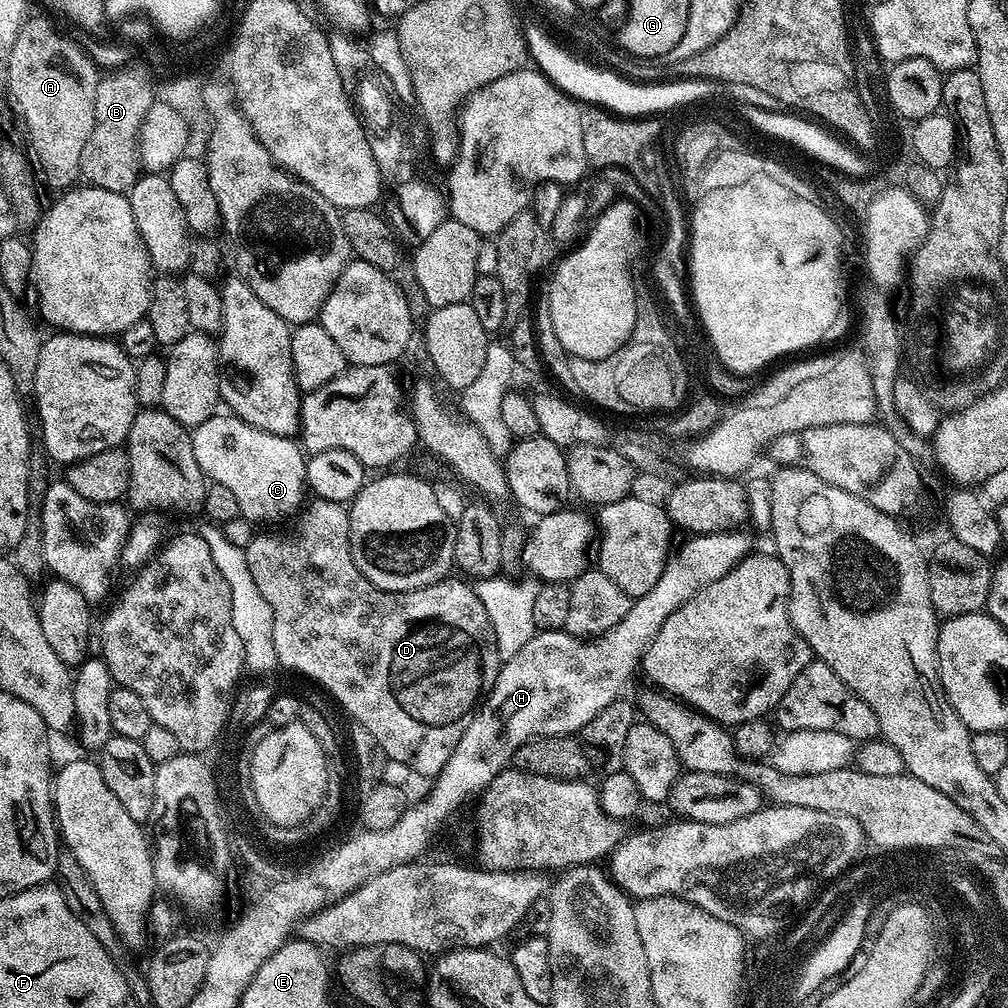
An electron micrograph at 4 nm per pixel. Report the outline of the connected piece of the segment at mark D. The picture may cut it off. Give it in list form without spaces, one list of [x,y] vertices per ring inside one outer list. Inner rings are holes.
[[[319,498],[311,502],[312,505],[308,504],[303,510],[296,512],[283,526],[277,527],[275,529],[277,532],[264,532],[261,536],[260,533],[253,535],[248,547],[244,549],[246,566],[250,566],[250,578],[254,578],[254,583],[260,586],[260,590],[268,597],[272,608],[276,609],[276,648],[280,658],[293,668],[301,668],[304,672],[312,673],[317,680],[327,684],[328,688],[331,688],[332,692],[336,693],[336,696],[340,697],[340,700],[343,700],[344,704],[347,704],[348,708],[351,708],[352,712],[355,712],[356,716],[370,727],[371,732],[376,733],[380,743],[384,744],[392,756],[411,760],[413,773],[417,772],[420,776],[434,778],[446,766],[450,754],[454,754],[454,746],[458,746],[462,734],[466,734],[466,726],[470,726],[476,709],[487,697],[488,691],[492,689],[500,673],[502,657],[496,645],[492,619],[486,614],[486,606],[482,606],[475,587],[464,578],[459,578],[460,580],[445,578],[436,584],[409,592],[387,592],[374,586],[365,578],[362,570],[358,570],[352,557],[348,537],[348,508],[338,502]]]

